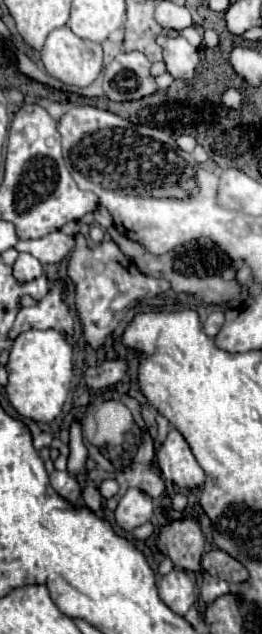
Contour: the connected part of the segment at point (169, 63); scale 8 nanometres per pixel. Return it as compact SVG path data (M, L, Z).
M160 34L160 38L156 38L156 42L162 46L168 72L174 78L182 78L184 82L190 80L192 74L194 74L194 68L200 62L198 50L180 34L178 36Z

